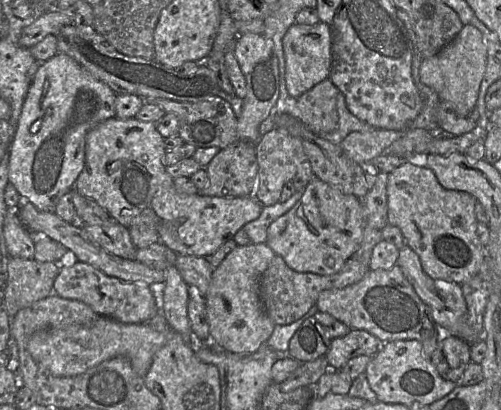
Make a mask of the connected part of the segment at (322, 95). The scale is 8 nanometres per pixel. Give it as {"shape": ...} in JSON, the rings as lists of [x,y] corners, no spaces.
{"shape":[[[327,78],[297,99],[299,120],[316,134],[326,134],[338,127],[338,88]]]}

